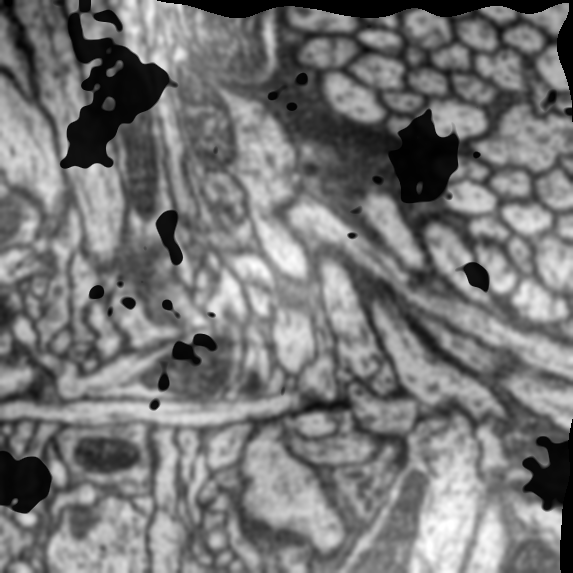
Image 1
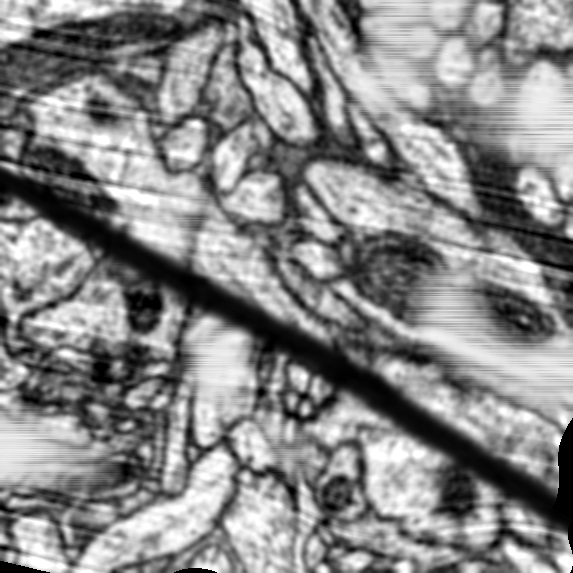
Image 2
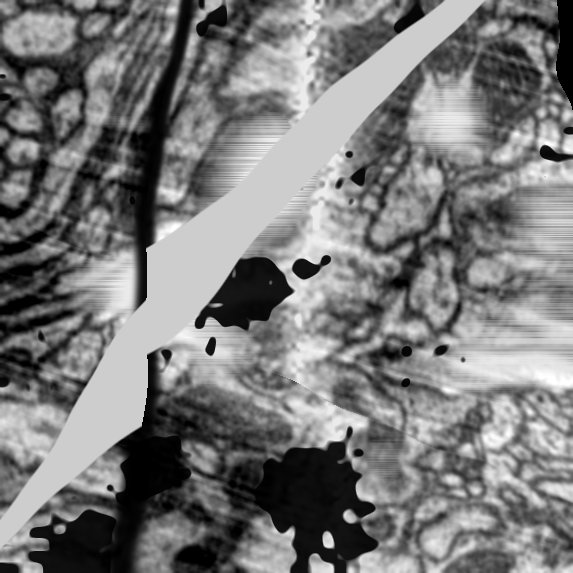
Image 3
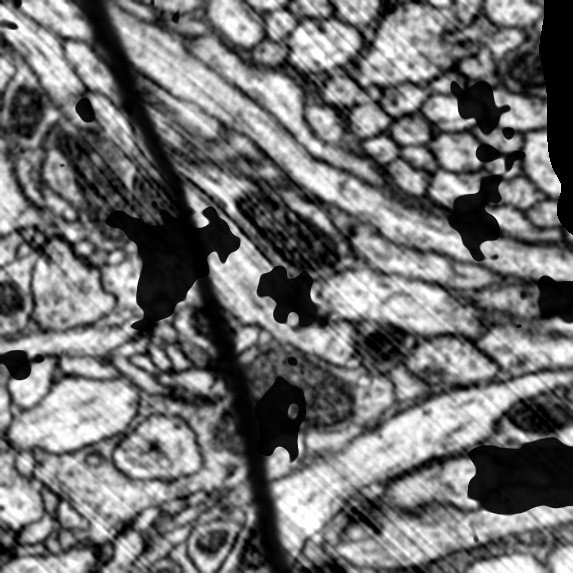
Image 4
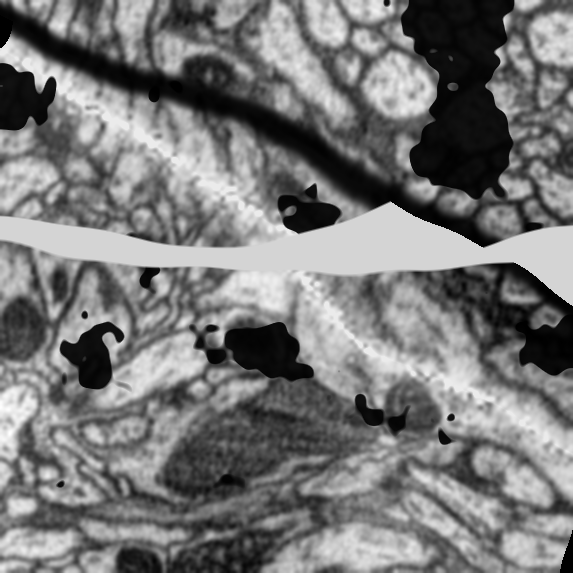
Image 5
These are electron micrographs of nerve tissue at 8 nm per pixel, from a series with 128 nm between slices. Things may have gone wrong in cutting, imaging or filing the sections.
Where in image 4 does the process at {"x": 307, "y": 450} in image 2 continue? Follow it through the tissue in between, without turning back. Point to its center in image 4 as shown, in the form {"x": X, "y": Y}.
{"x": 0, "y": 253}

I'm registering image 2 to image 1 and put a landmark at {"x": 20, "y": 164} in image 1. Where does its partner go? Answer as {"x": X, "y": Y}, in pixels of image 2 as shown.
{"x": 410, "y": 469}

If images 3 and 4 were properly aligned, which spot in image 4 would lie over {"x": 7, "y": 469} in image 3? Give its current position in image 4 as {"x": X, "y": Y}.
{"x": 533, "y": 431}

